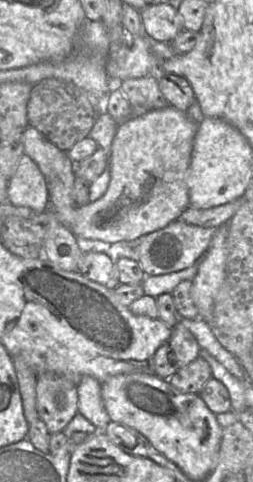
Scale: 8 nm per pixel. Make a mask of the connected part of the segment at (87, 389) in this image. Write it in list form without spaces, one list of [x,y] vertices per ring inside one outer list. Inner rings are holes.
[[[83,376],[77,383],[78,413],[96,426],[98,432],[104,432],[111,422],[102,398],[101,383],[92,376]]]

